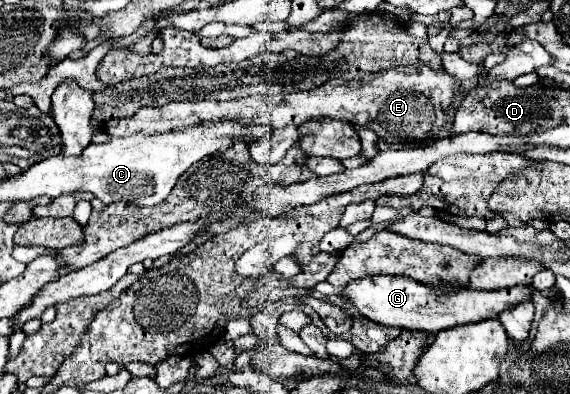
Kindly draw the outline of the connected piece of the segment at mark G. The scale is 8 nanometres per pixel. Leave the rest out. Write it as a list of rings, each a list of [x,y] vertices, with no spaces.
[[[365,276],[349,280],[343,286],[343,298],[365,318],[381,324],[395,326],[401,330],[423,330],[437,334],[439,330],[473,324],[489,318],[497,318],[503,308],[511,308],[523,300],[531,300],[531,286],[513,286],[501,290],[461,290],[451,294],[435,292],[417,280],[399,276]]]

